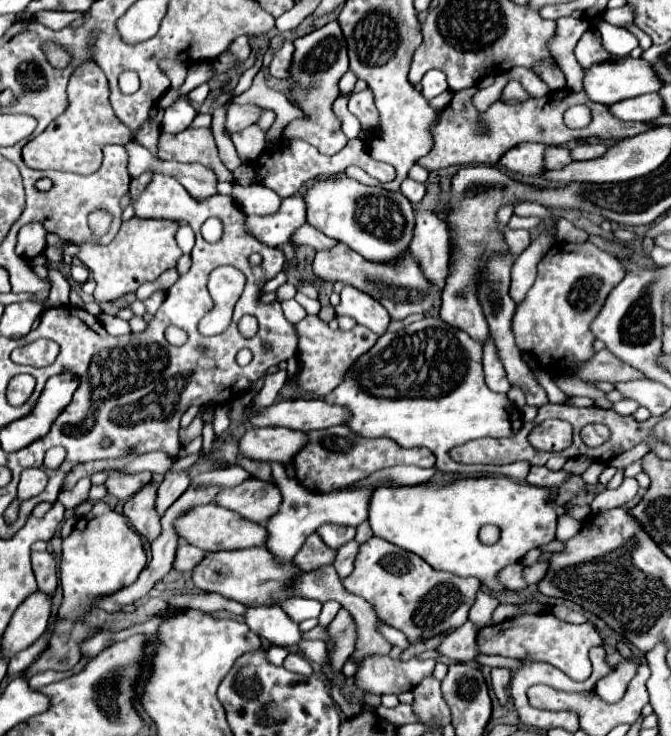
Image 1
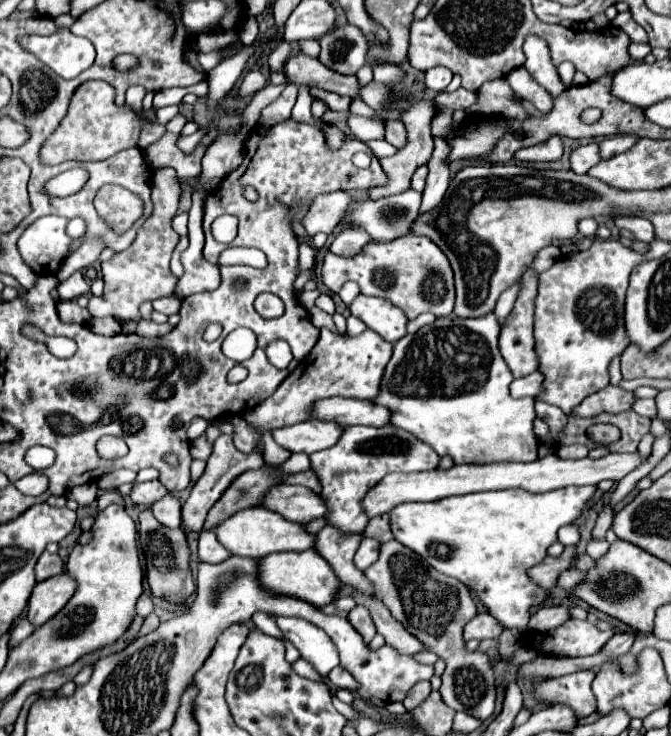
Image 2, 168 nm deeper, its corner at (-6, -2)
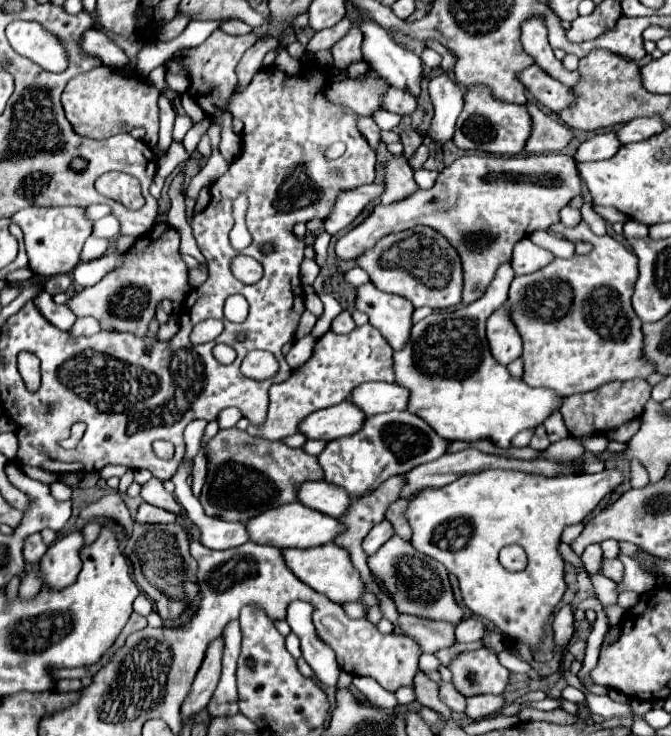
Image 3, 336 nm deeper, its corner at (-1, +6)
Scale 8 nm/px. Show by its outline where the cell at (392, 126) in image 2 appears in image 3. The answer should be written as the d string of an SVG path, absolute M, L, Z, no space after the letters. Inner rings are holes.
M403 131L399 137L401 137L401 143L405 147L407 157L411 157L411 153L421 145L421 137L417 131Z

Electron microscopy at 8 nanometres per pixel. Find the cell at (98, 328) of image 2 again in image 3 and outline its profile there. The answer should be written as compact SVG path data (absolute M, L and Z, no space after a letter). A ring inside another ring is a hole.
M79 317L75 321L75 325L71 327L73 335L95 335L99 331L101 331L101 327L93 317Z

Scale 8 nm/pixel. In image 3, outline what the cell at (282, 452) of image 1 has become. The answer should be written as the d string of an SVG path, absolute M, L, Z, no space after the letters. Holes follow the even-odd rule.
M343 401L305 417L299 423L299 433L303 433L307 439L333 441L357 431L357 427L361 427L361 419L365 419L363 411Z

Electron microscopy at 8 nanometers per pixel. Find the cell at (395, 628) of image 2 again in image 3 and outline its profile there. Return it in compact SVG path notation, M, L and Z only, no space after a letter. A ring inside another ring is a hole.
M399 615L397 623L403 635L413 639L423 653L435 653L455 643L455 627L451 623L435 623L429 619L417 619L413 615Z

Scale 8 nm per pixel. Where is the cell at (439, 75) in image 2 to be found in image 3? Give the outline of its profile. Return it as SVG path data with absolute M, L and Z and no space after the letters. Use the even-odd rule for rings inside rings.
M425 47L425 51L421 53L421 59L423 59L423 63L425 63L429 69L439 69L439 67L441 67L441 55L435 53L435 51L429 49L429 47Z

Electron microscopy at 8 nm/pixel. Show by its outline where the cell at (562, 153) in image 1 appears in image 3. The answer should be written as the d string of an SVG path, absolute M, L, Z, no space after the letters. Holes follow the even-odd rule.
M601 133L601 135L595 135L587 141L583 141L577 149L577 153L573 155L573 159L577 163L581 161L601 161L601 159L609 159L617 153L621 143L617 143L617 137L615 133Z

